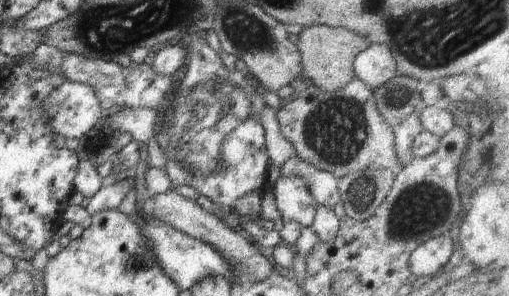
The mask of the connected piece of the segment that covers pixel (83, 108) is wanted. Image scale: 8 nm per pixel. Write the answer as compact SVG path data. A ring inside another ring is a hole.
M69 80L46 97L46 118L55 135L79 139L103 117L94 89Z

